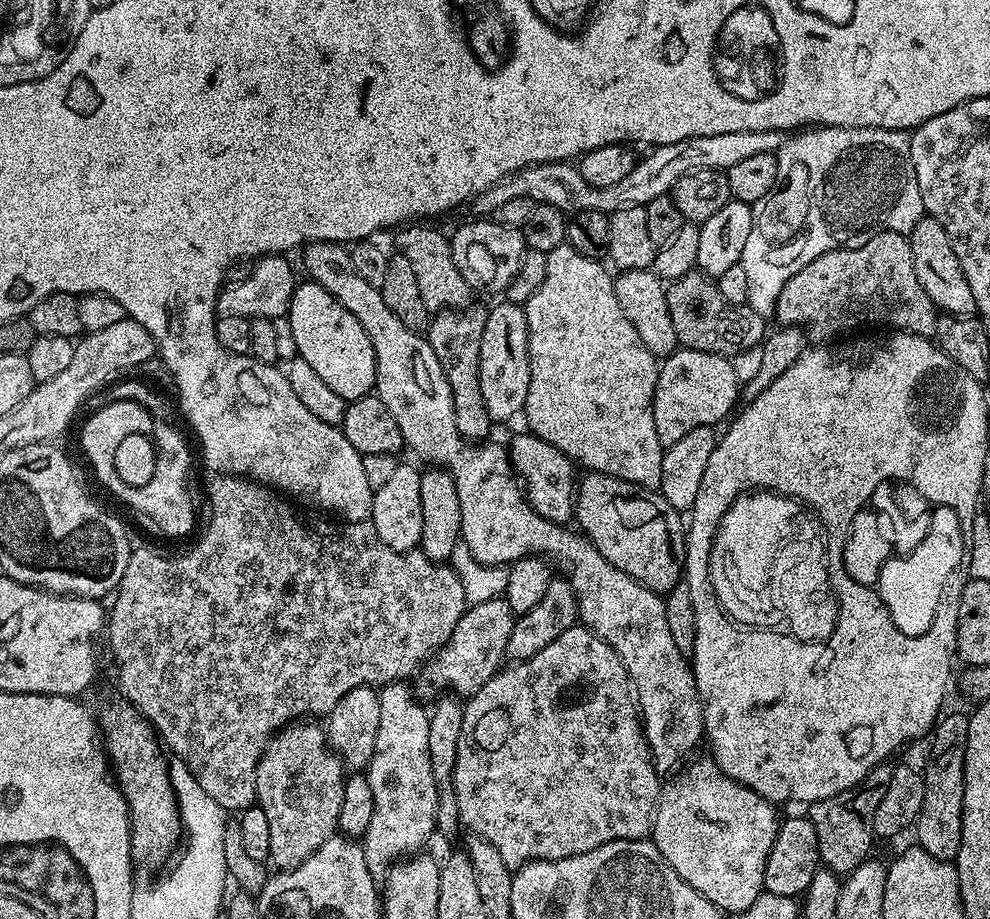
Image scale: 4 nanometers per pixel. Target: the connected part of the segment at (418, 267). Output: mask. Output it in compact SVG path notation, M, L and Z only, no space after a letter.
M412 222L395 233L395 251L410 261L418 282L418 291L422 294L422 303L430 314L469 307L471 300L468 299L474 296L474 290L466 282L466 278L462 278L458 266L454 266L449 237L443 236L436 228L427 228L424 224L427 223Z

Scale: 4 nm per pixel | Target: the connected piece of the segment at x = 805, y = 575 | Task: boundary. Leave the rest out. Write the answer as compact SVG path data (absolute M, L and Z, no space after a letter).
M753 490L740 496L730 506L730 510L726 510L726 514L718 526L716 537L710 550L710 566L708 569L710 570L710 578L712 579L714 594L718 598L718 602L735 623L770 632L780 632L783 636L793 636L795 640L805 642L823 642L832 637L840 609L836 603L836 593L830 579L830 568L826 563L826 540L822 535L822 525L819 519L800 501L794 500L790 496L782 496L767 490Z

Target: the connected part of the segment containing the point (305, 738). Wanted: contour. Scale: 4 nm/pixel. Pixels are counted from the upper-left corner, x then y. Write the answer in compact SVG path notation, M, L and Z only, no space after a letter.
M293 722L281 728L264 748L264 757L256 764L256 804L266 813L270 826L270 854L268 860L276 870L297 868L338 832L338 814L342 811L342 790L346 779L346 765L328 742L327 731L316 722Z

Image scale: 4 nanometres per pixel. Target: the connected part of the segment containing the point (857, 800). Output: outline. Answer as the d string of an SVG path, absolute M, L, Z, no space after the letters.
M891 763L878 764L853 788L816 800L807 809L806 815L812 821L814 834L818 834L820 862L827 871L847 874L853 872L863 860L869 859L871 852L868 851L876 836L874 810L878 810L878 802L882 802L882 794L886 794L886 786L890 786L892 769Z

